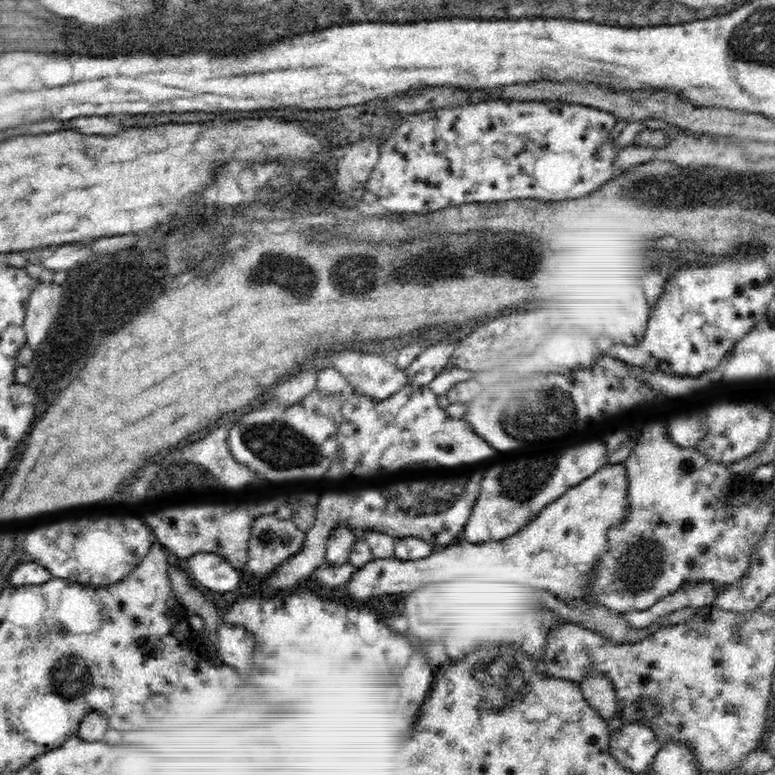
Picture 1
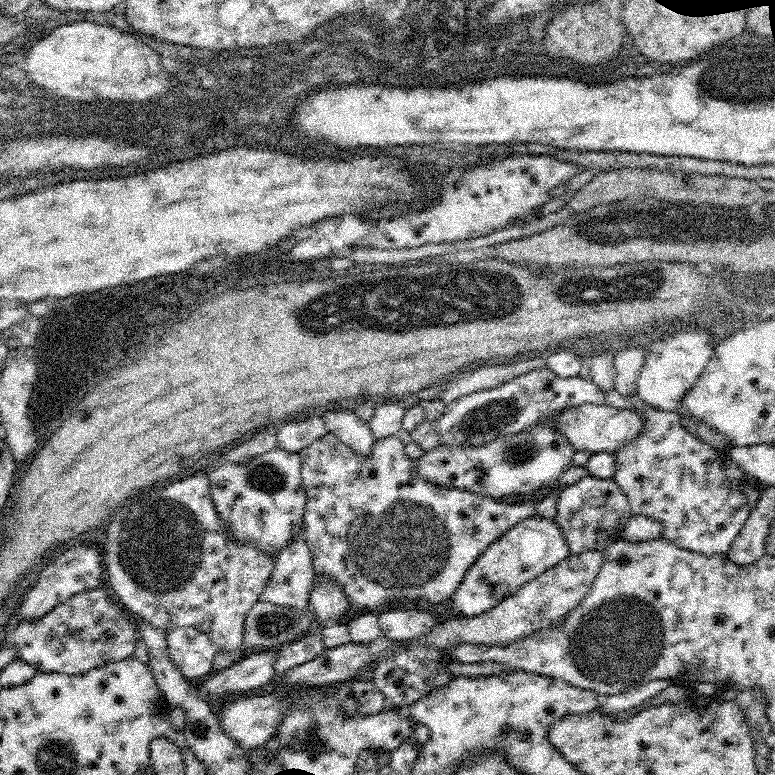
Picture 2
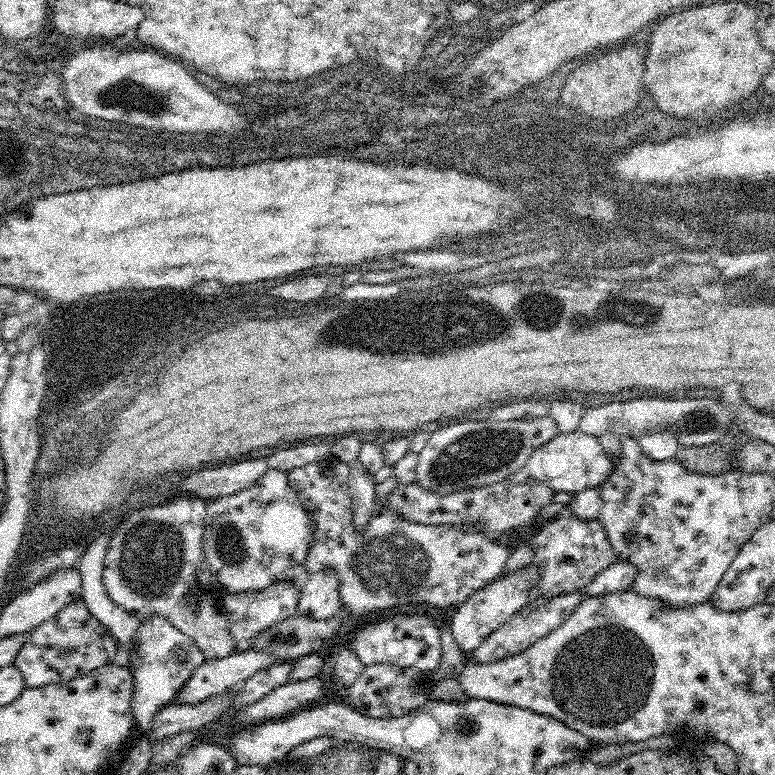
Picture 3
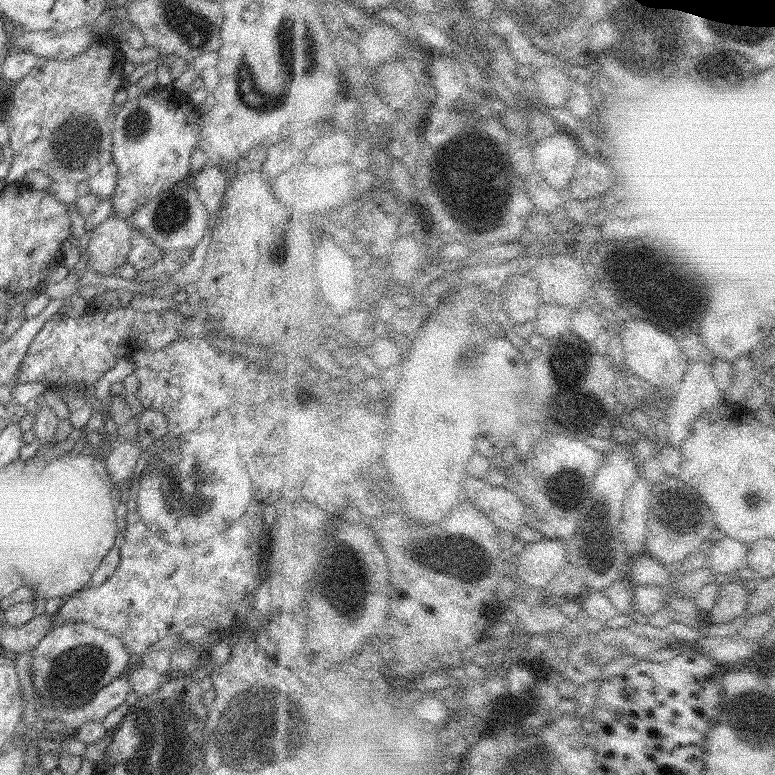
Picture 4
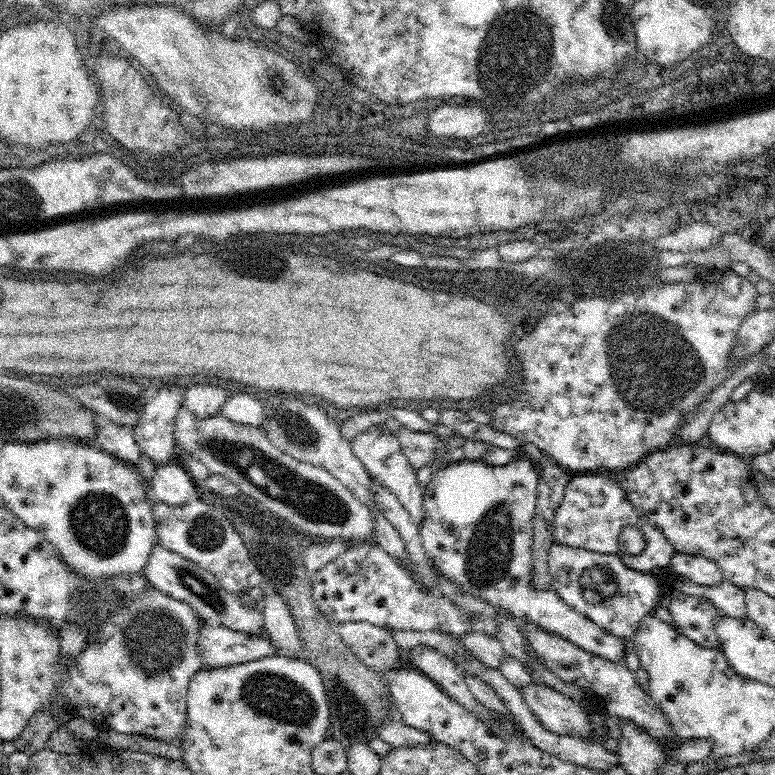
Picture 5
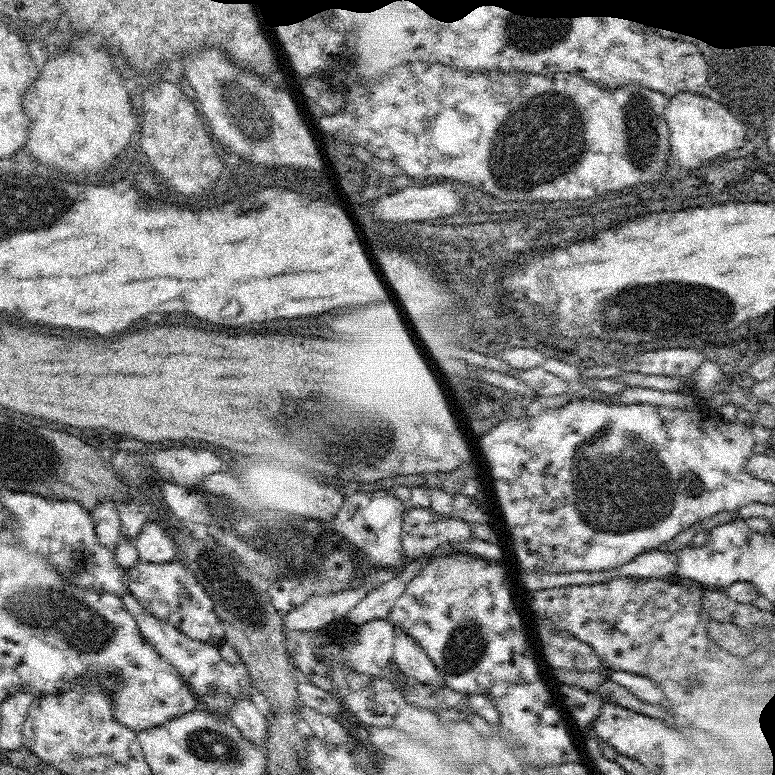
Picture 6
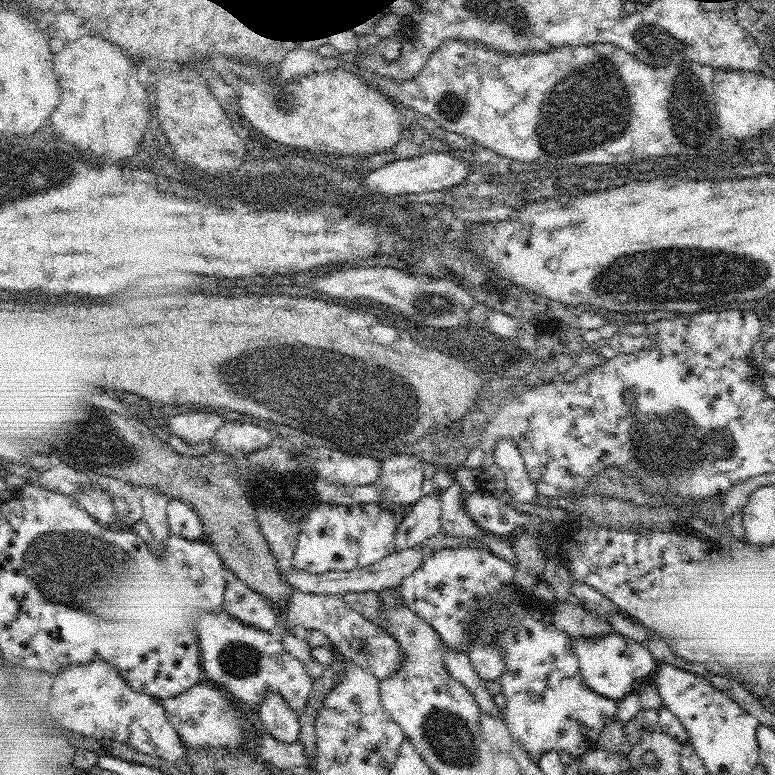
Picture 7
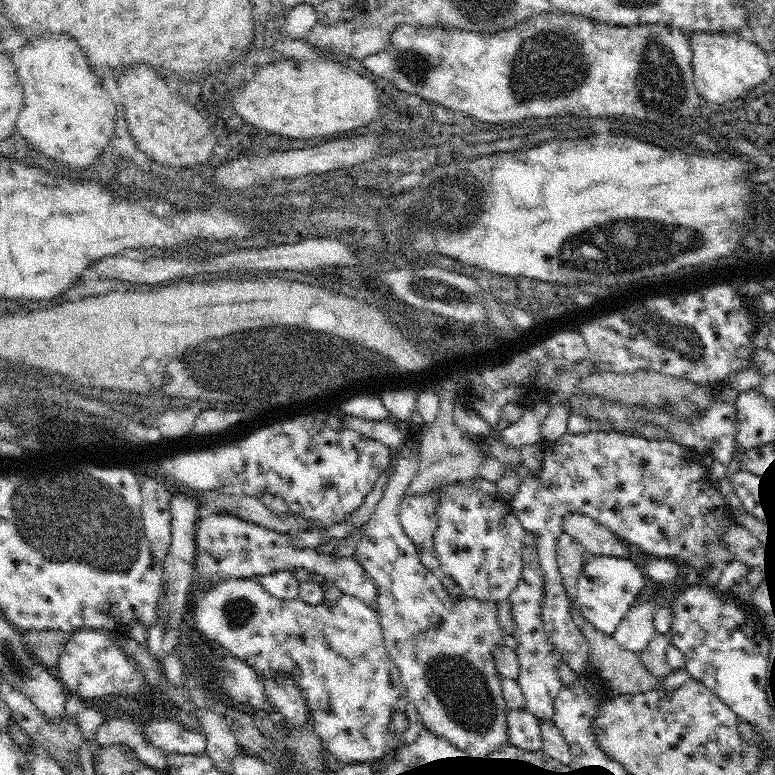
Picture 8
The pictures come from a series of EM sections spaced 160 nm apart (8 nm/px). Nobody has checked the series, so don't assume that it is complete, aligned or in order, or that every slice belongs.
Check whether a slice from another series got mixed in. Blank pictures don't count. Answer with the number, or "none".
4

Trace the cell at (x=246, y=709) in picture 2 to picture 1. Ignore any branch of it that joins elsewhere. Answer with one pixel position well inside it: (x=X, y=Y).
(x=235, y=647)

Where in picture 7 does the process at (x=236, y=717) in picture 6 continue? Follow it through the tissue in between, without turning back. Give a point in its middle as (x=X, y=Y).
(x=282, y=724)

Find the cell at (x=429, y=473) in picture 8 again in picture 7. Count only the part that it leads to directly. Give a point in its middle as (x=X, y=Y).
(x=389, y=572)

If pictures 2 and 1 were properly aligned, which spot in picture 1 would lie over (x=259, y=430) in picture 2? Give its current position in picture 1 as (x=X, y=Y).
(x=287, y=389)

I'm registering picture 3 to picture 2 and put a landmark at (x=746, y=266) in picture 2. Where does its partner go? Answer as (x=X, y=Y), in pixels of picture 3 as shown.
(x=752, y=309)

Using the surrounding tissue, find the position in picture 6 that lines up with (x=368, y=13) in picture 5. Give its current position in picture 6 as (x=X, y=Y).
(x=391, y=78)

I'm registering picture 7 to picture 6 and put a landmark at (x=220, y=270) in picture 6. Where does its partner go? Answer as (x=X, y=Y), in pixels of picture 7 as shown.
(x=245, y=235)

